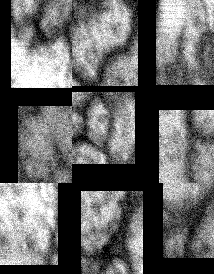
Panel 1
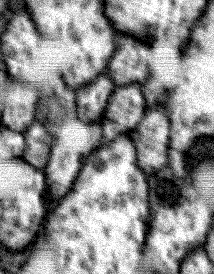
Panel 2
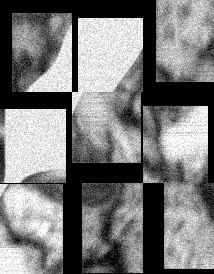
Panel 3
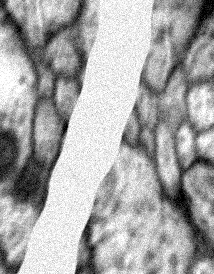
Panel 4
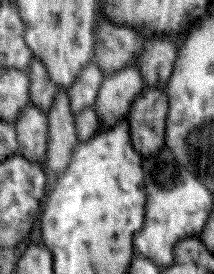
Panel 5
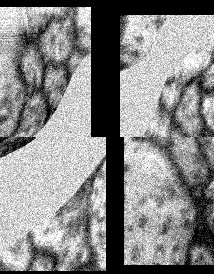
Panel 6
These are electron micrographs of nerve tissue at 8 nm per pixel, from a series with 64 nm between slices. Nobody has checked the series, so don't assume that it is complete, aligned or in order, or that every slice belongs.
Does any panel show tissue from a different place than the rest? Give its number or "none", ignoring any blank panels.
none

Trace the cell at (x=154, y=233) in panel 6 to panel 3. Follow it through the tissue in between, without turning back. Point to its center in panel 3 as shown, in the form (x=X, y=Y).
(x=170, y=231)

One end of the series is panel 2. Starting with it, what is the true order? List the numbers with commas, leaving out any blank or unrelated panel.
2, 4, 1, 6, 5, 3

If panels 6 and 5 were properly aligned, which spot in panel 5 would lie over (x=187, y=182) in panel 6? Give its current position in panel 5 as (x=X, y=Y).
(x=64, y=175)

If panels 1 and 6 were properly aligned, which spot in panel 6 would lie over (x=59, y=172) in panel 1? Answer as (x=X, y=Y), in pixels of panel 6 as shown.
(x=192, y=86)

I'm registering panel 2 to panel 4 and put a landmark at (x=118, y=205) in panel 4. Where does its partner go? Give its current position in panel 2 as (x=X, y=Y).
(x=121, y=199)

